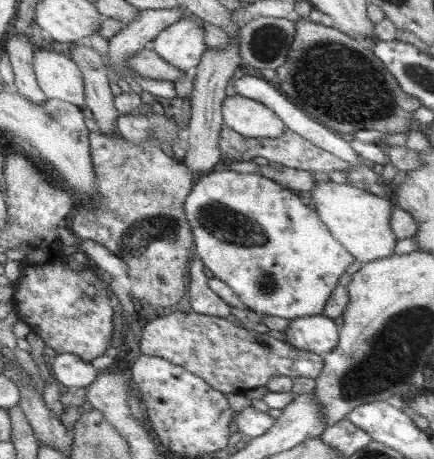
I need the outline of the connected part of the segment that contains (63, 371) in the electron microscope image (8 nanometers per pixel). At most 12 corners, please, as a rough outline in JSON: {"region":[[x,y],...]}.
{"region":[[71,354],[51,359],[53,380],[64,390],[88,387],[99,373]]}

